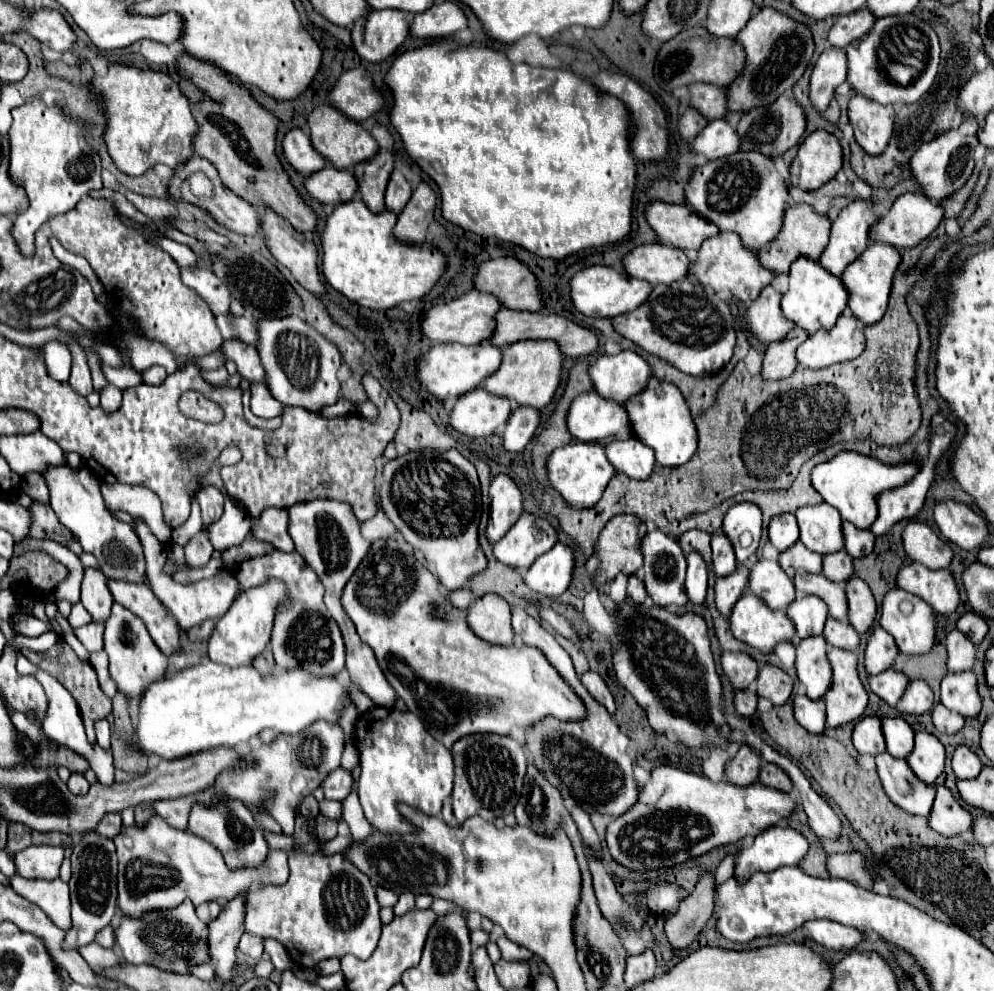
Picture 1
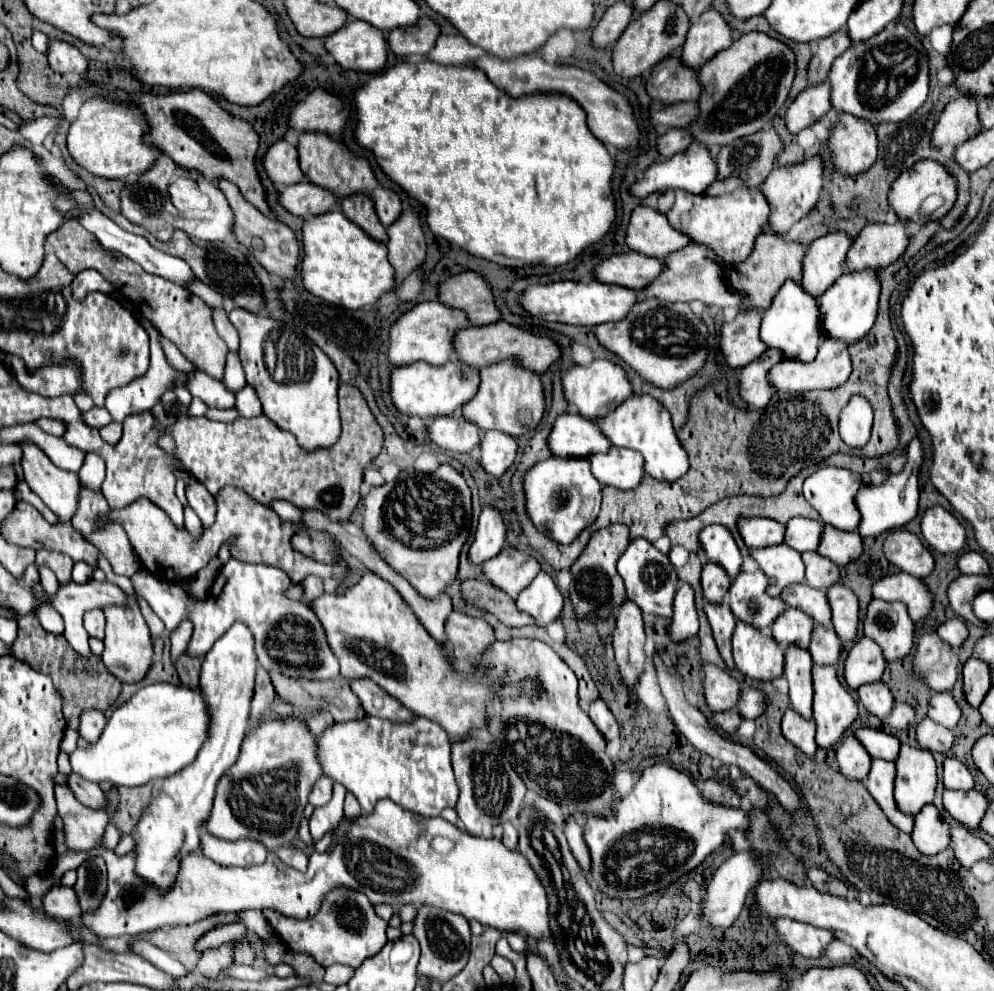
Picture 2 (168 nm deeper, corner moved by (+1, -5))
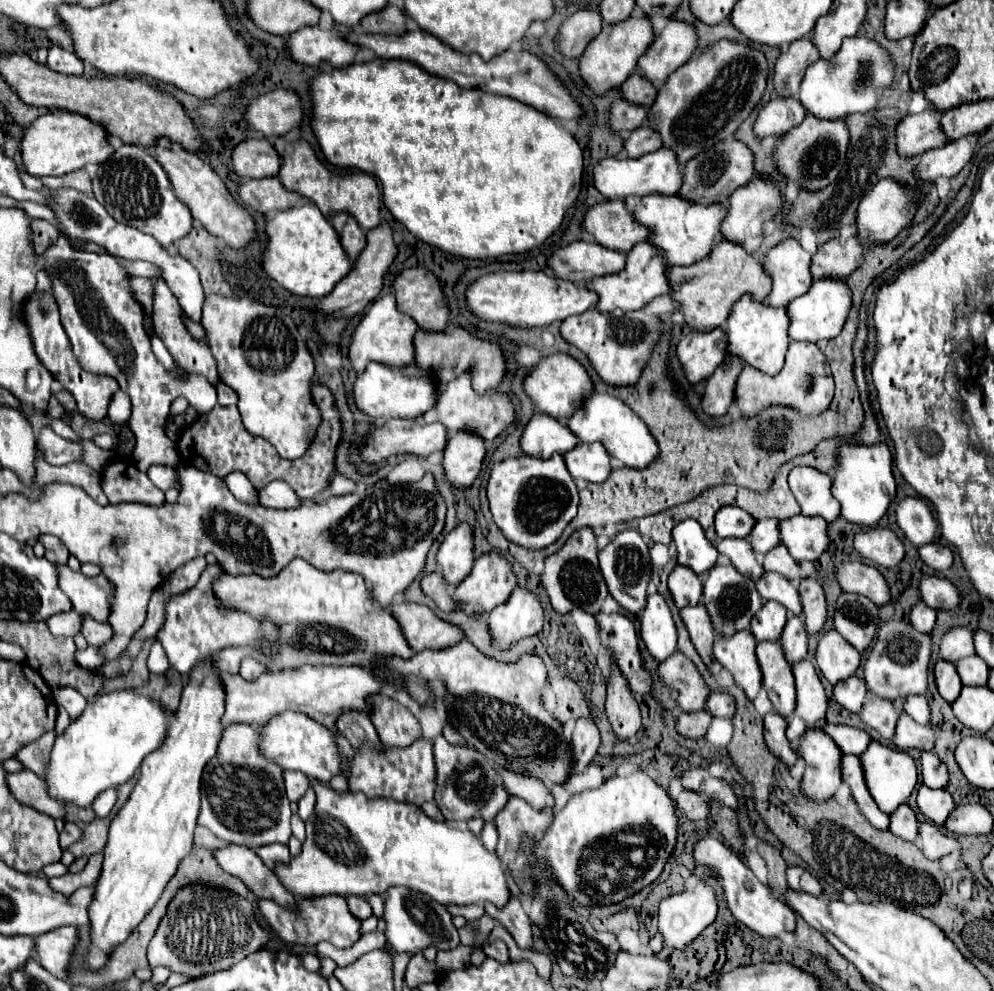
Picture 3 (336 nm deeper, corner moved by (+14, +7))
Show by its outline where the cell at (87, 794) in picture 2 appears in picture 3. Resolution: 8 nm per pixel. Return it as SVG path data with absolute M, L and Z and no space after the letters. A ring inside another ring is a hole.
M49 730L45 732L39 740L23 746L19 752L17 752L17 760L23 764L23 768L35 772L37 776L41 776L41 768L45 768L45 760L49 760L49 746L47 742L53 742L57 738L55 730Z

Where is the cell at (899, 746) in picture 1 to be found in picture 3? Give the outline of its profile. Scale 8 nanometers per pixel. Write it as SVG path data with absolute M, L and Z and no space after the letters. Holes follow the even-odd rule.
M823 726L821 730L835 742L835 746L841 750L841 754L859 756L861 752L865 752L865 748L869 746L869 740L871 740L871 736L865 730L851 728L851 726Z

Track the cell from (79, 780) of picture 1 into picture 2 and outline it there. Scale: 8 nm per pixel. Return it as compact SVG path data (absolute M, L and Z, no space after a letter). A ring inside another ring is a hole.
M66 784L56 786L56 802L58 814L64 820L68 852L88 852L92 848L100 848L104 830L110 822L108 812L98 812L78 802Z

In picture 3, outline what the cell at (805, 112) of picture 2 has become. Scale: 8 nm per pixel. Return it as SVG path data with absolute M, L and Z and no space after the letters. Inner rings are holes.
M771 100L759 110L753 132L759 140L785 134L793 126L801 124L805 114L807 112L801 108L801 104L797 104L797 100Z

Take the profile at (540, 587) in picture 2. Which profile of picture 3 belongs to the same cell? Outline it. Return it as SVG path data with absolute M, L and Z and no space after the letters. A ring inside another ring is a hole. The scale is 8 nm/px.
M515 588L513 596L501 608L489 612L487 628L493 646L501 652L509 650L521 638L541 634L543 608L539 598L527 588Z

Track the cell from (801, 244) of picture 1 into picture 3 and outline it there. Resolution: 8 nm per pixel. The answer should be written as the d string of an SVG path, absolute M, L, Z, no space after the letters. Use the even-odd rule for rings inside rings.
M721 240L713 246L711 254L697 264L667 268L667 280L671 286L669 296L679 304L679 312L683 314L683 320L691 330L709 332L725 326L729 308L743 294L749 294L755 302L761 302L765 298L769 280L765 280L763 274L765 272L761 272L761 262L757 262L753 254L745 252L743 246L737 248L737 244L727 244L727 240Z

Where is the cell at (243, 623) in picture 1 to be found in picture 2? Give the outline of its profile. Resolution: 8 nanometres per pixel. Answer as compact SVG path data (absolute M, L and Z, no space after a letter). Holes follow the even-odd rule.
M236 622L224 636L214 642L212 650L204 656L202 662L200 690L206 696L206 702L210 702L210 718L214 714L214 720L210 720L210 736L190 766L164 780L162 792L154 798L150 808L146 808L136 828L136 872L162 890L166 890L174 882L178 860L184 854L198 850L198 826L208 818L216 784L238 758L240 744L246 736L254 680L254 634L244 622Z

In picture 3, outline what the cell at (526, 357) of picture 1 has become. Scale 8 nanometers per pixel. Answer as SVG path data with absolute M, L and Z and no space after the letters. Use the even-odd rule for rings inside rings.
M459 376L457 380L445 384L445 388L439 388L435 406L423 414L425 424L441 422L447 428L447 432L467 430L481 436L485 442L495 440L513 420L515 420L515 412L509 402L509 396L499 396L491 392L487 392L485 396L477 396L469 384L469 376Z

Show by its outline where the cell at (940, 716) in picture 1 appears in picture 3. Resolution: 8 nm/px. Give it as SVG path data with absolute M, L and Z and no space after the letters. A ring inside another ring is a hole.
M901 714L897 728L895 728L893 744L899 750L911 750L911 748L933 750L933 730L929 726L913 724L913 720L909 720L909 716Z

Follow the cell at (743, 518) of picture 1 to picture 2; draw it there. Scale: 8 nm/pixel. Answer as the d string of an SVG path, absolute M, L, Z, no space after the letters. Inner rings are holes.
M722 524L706 526L702 530L700 544L710 562L722 564L722 568L726 568L726 572L732 578L736 578L740 574L742 554L740 554L740 548L738 548L732 532L726 526L722 526Z

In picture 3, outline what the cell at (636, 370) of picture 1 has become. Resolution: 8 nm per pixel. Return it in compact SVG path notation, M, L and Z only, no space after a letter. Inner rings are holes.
M551 354L541 358L541 362L531 368L523 380L523 390L537 412L565 422L565 416L569 416L569 412L573 412L573 408L577 408L577 404L581 404L581 400L593 392L593 384L587 370L577 360L569 358L567 354Z

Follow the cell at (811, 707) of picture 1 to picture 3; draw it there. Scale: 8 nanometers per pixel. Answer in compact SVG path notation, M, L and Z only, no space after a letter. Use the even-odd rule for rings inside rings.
M769 712L765 716L765 730L763 730L763 738L765 744L769 748L769 752L787 766L787 770L793 768L793 764L797 762L797 754L791 748L791 742L785 736L785 724L787 720L781 720L781 716L777 716L775 712Z

